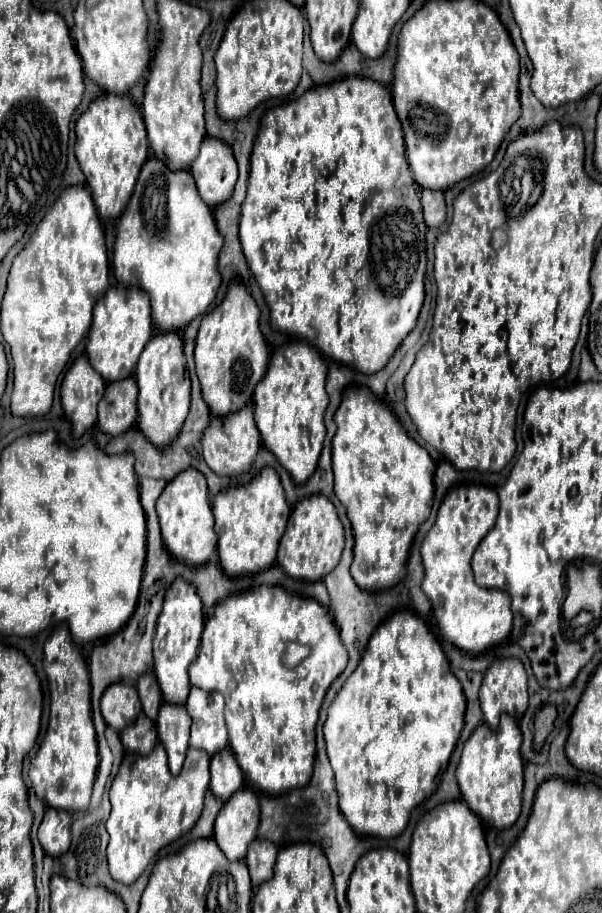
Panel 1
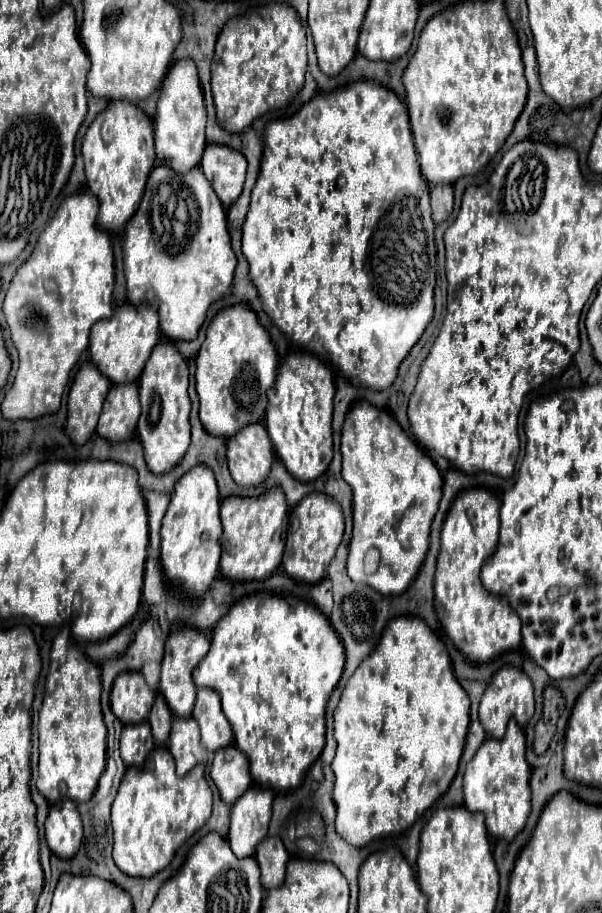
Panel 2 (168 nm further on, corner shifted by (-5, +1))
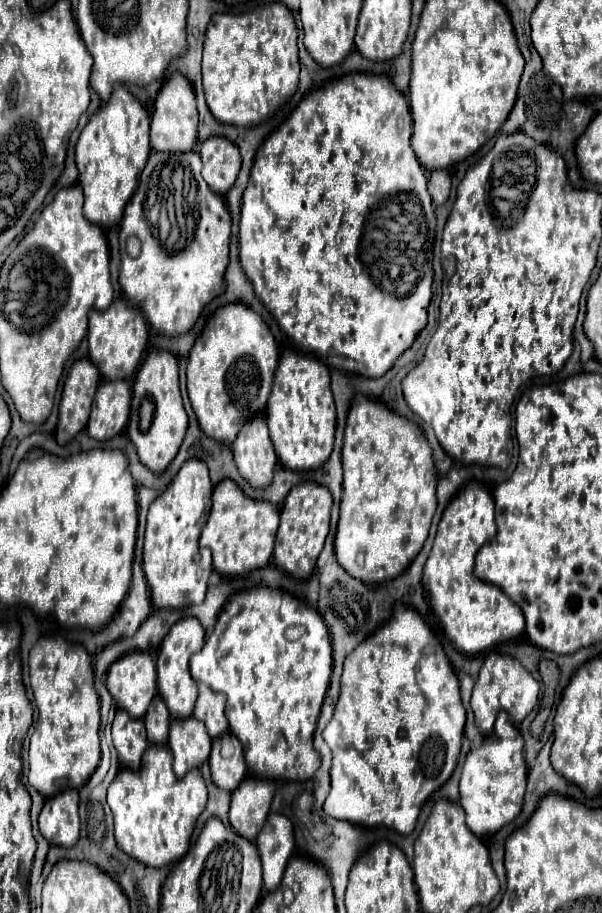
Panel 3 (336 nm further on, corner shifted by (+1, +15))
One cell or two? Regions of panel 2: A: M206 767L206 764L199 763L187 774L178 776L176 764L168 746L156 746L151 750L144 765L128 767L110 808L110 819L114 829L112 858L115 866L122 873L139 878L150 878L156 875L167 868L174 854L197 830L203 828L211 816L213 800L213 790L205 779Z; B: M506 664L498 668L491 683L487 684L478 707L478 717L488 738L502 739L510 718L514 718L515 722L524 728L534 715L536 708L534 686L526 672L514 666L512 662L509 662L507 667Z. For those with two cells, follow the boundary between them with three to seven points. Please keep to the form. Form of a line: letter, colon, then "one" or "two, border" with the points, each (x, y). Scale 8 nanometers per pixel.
A: one
B: one

